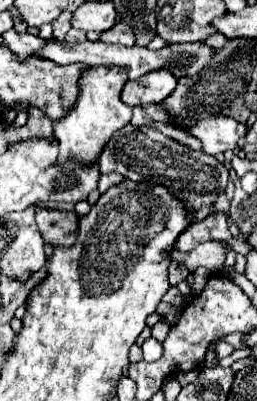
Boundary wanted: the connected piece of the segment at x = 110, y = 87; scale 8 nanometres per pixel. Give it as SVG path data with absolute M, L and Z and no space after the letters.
M90 67L80 79L80 97L68 115L54 123L54 137L60 145L60 163L76 161L82 165L94 165L104 151L110 137L130 123L132 107L120 101L124 83L128 81L124 69L120 67Z

